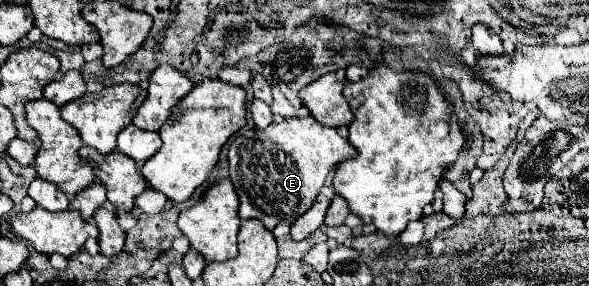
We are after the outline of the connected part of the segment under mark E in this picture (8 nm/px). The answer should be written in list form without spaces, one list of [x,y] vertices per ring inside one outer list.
[[[312,116],[302,120],[286,118],[282,122],[272,122],[264,130],[256,128],[252,138],[232,138],[228,162],[230,180],[238,188],[236,194],[240,196],[240,218],[258,218],[268,230],[272,230],[278,222],[294,222],[290,226],[292,240],[308,238],[324,222],[324,214],[330,204],[330,198],[320,194],[326,176],[340,162],[356,156],[354,152],[356,150],[336,132],[336,128],[322,126]]]

